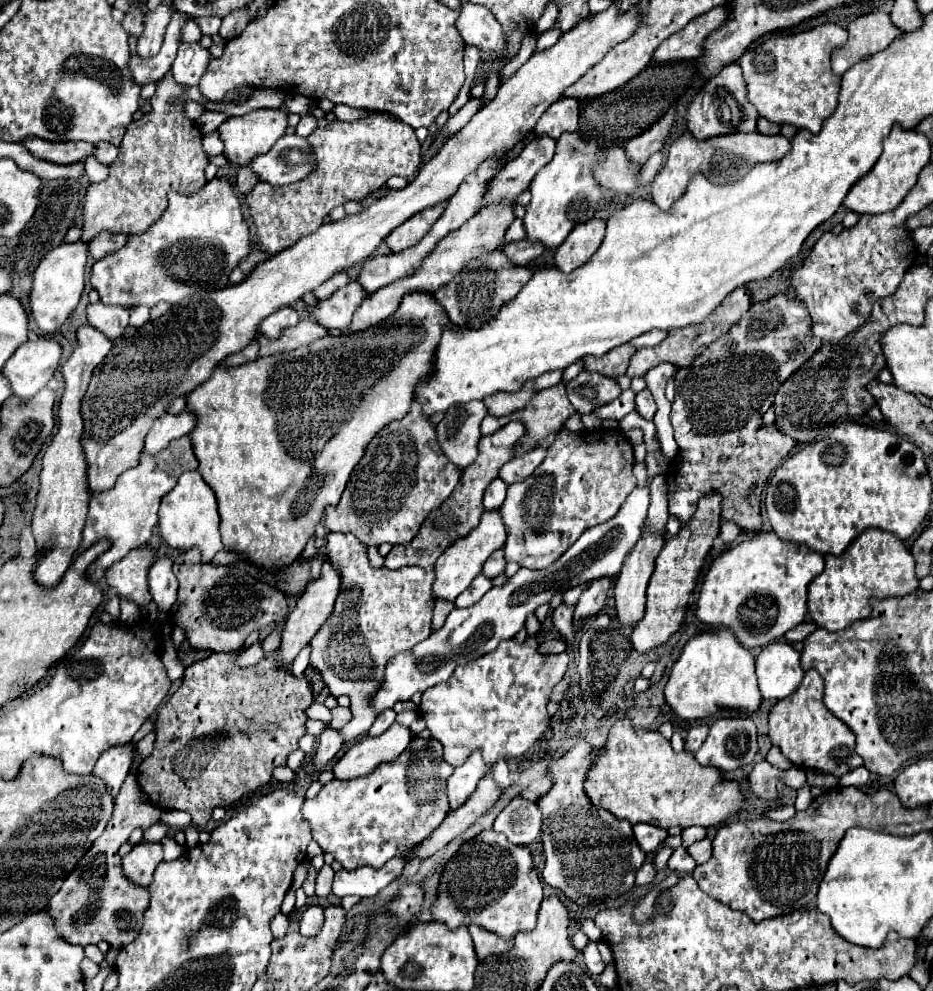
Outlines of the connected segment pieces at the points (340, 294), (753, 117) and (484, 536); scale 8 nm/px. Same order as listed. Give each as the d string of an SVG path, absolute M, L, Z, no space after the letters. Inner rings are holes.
M351 281L345 287L341 287L337 293L333 293L329 299L319 301L317 307L307 307L305 311L307 311L309 317L313 317L323 327L329 327L329 329L347 329L349 323L351 323L351 317L353 317L355 309L369 295L371 293L367 293L363 289L363 285L359 285L357 281Z
M731 63L731 65L723 67L715 77L711 77L703 85L703 89L695 95L695 99L689 103L687 115L685 115L685 125L695 139L709 139L709 137L737 133L737 131L755 131L757 119L759 119L759 111L753 105L749 105L749 101L747 101L747 85L743 79L743 71L737 63ZM705 95L711 97L707 115L703 113Z
M485 511L481 515L481 523L465 539L457 539L457 543L453 543L453 547L449 547L449 551L445 551L445 555L441 555L441 559L437 559L437 563L435 563L437 579L433 583L433 595L437 599L455 601L457 595L463 593L471 585L471 581L481 573L487 557L493 551L503 547L505 539L507 539L507 533L505 533L501 513L499 511Z

